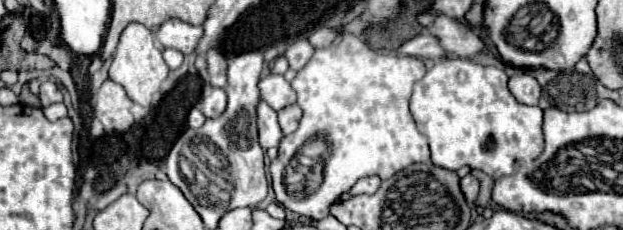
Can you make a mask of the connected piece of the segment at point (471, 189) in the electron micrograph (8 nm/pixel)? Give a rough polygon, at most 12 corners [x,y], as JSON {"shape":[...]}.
{"shape":[[466,175],[460,187],[466,201],[472,205],[480,191],[480,181]]}

